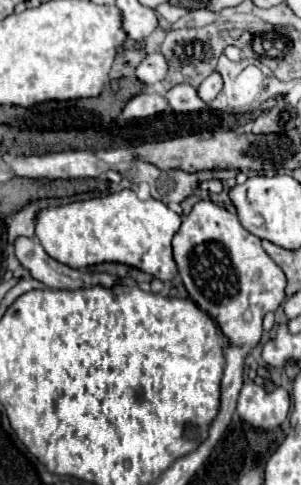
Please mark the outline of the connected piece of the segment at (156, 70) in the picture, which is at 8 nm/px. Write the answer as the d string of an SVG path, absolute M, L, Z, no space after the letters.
M153 52L143 58L143 62L135 68L135 74L143 84L151 86L155 82L161 82L167 76L167 70L169 70L169 66L167 66L167 60L163 58L163 54Z

